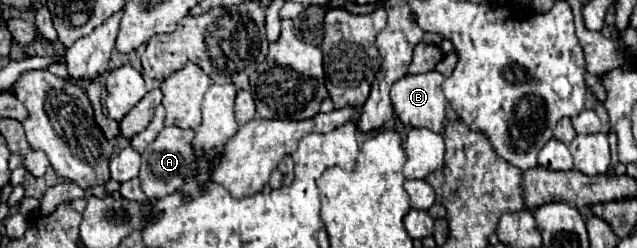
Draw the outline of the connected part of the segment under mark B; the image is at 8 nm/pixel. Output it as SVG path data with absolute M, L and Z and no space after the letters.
M425 72L425 74L407 74L401 80L397 80L391 88L391 102L395 108L395 114L401 118L403 124L409 124L413 128L429 128L431 132L443 132L445 126L445 96L441 92L443 76L439 72Z

